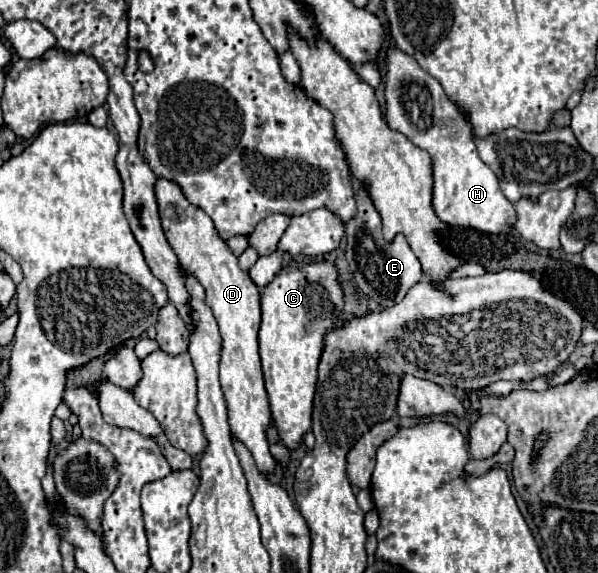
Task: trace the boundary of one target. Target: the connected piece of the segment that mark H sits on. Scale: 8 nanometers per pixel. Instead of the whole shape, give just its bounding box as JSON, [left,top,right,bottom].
[385,48,517,234]

